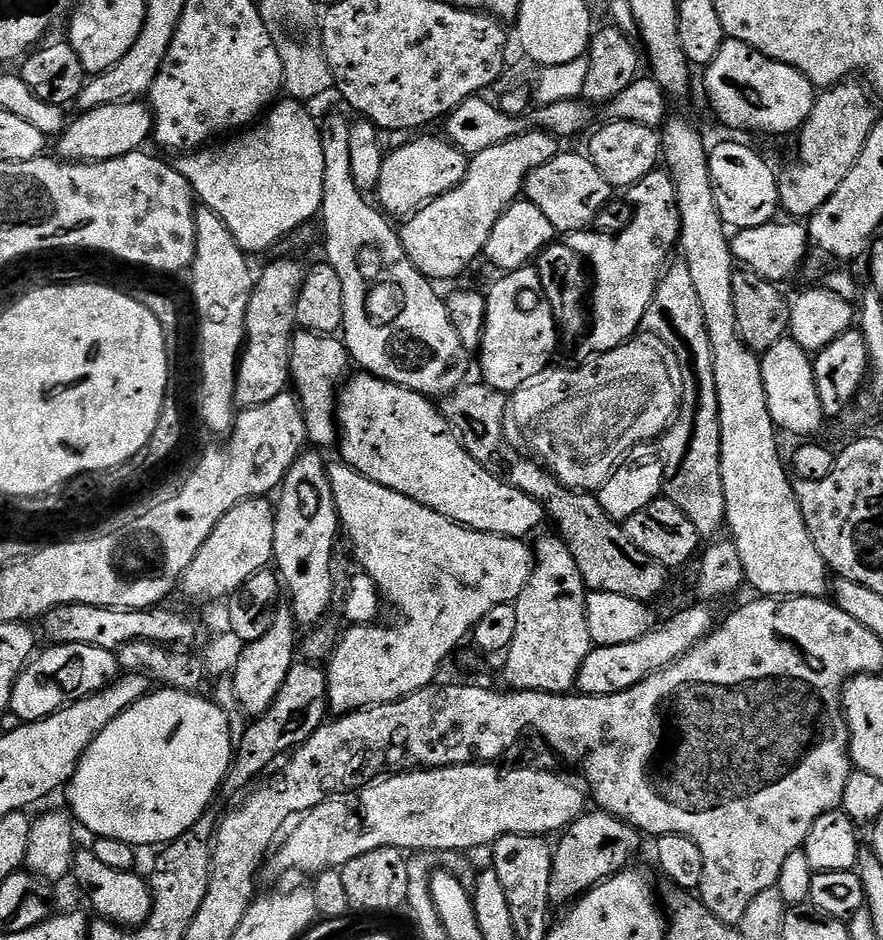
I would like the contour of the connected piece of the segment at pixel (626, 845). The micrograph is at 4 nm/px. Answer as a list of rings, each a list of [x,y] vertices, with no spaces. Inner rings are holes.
[[[588,810],[559,833],[552,849],[549,905],[571,905],[591,888],[625,871],[640,852],[642,834],[627,820],[620,820],[603,810]]]

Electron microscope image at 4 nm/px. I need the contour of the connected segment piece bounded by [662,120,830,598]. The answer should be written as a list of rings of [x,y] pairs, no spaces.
[[[688,122],[665,123],[662,128],[662,160],[666,171],[676,187],[676,210],[680,214],[679,251],[690,266],[694,290],[698,290],[698,302],[702,302],[702,318],[706,318],[706,334],[710,334],[710,350],[714,354],[714,382],[718,386],[718,410],[720,411],[720,469],[722,470],[722,490],[726,498],[726,528],[730,539],[742,558],[742,570],[747,585],[764,598],[787,598],[789,596],[823,597],[829,591],[830,569],[825,564],[818,546],[806,530],[802,510],[798,506],[796,489],[790,479],[786,460],[776,449],[778,429],[766,402],[766,390],[762,382],[760,356],[744,345],[738,334],[734,318],[734,294],[732,274],[734,261],[729,233],[718,214],[714,202],[712,179],[708,169],[709,149],[704,148],[704,140],[694,125]]]

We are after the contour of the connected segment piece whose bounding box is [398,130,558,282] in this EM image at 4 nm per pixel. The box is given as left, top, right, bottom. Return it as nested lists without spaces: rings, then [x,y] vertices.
[[[529,130],[521,136],[510,138],[498,146],[490,146],[490,150],[482,150],[482,154],[471,157],[466,178],[459,186],[434,198],[426,207],[419,208],[414,215],[407,217],[401,223],[404,225],[399,225],[400,241],[413,266],[429,280],[439,282],[439,280],[452,280],[455,276],[462,275],[476,259],[479,261],[484,255],[484,247],[490,238],[490,230],[494,230],[494,222],[502,218],[502,214],[511,204],[521,199],[524,180],[529,172],[533,172],[538,166],[550,162],[558,155],[556,144],[558,144],[557,137],[552,133]]]

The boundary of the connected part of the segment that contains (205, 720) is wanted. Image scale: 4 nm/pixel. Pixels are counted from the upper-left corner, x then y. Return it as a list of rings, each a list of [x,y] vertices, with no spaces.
[[[161,687],[156,691],[142,697],[138,702],[134,702],[129,706],[125,712],[118,714],[118,718],[114,718],[114,722],[110,722],[110,726],[106,726],[106,730],[102,730],[102,734],[98,734],[98,738],[94,738],[94,742],[80,760],[78,769],[80,789],[76,792],[74,820],[79,827],[81,824],[86,831],[93,832],[91,834],[93,837],[118,838],[118,842],[126,842],[133,846],[141,846],[140,844],[167,846],[182,834],[186,834],[186,830],[190,830],[190,826],[194,826],[194,822],[198,822],[198,818],[202,818],[205,812],[213,807],[212,799],[215,798],[220,784],[222,788],[225,783],[228,767],[232,765],[232,757],[234,755],[234,732],[232,736],[232,728],[228,725],[227,714],[214,701],[207,700],[206,697],[200,696],[201,694],[196,692],[184,692],[180,688],[166,687]]]

